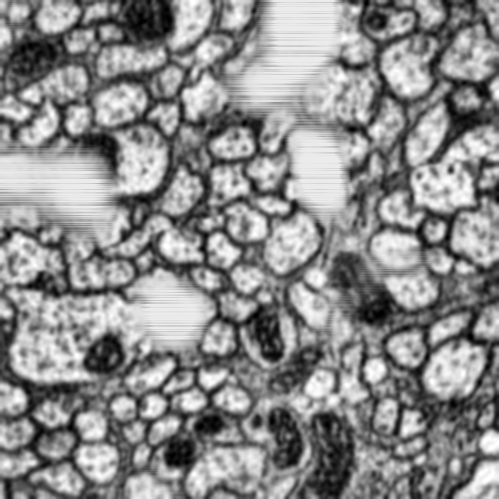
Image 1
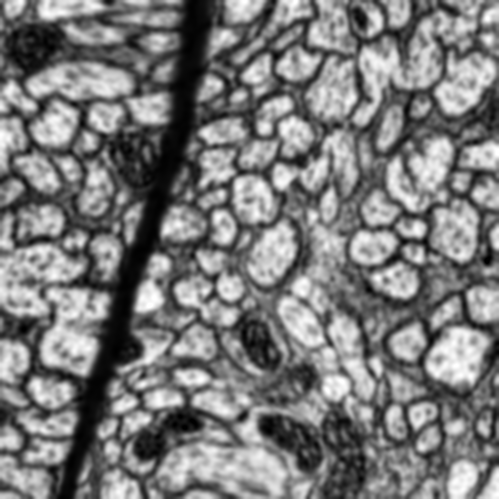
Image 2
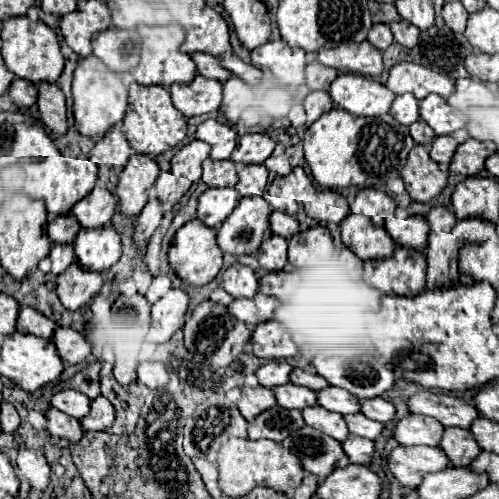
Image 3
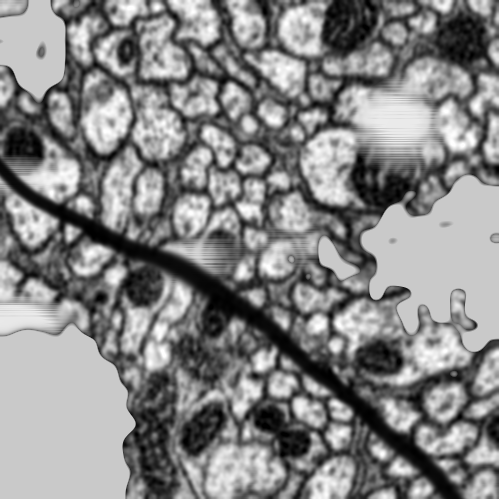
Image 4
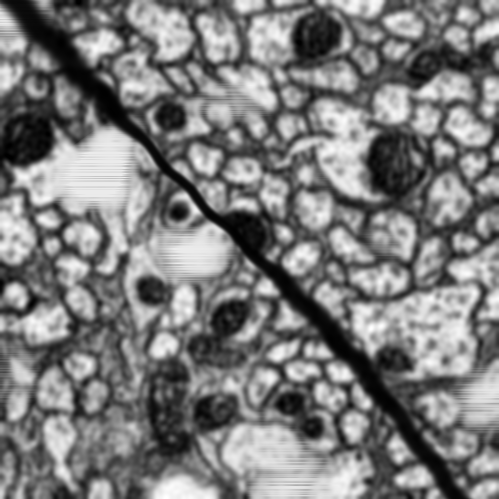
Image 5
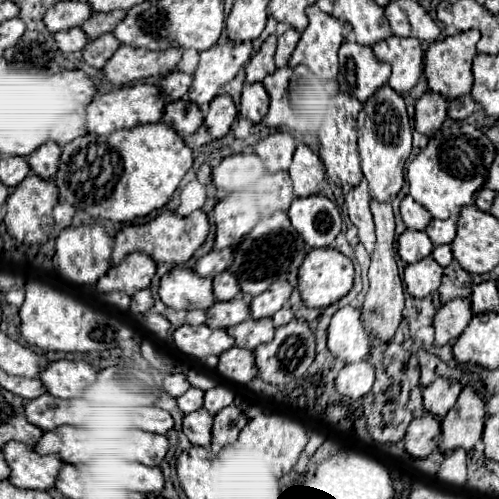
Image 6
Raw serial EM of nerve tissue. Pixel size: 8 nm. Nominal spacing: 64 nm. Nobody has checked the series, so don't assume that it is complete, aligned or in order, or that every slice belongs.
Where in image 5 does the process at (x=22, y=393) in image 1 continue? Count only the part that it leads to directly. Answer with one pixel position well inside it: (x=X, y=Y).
(x=440, y=408)

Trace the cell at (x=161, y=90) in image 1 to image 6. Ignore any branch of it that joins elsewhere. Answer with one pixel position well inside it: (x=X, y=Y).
(x=175, y=85)

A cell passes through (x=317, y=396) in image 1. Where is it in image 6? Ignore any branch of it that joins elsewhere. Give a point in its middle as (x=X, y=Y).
(x=358, y=379)

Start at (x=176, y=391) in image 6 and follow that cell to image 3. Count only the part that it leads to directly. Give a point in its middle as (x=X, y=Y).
(x=377, y=409)

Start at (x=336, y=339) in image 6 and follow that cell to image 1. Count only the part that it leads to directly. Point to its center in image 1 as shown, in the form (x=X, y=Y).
(x=312, y=309)

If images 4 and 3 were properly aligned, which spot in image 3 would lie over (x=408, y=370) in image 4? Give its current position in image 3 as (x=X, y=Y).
(x=444, y=373)

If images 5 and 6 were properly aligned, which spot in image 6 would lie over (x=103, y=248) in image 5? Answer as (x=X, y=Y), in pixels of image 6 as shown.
(x=393, y=255)

